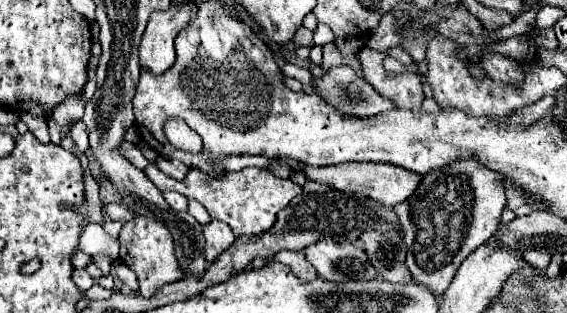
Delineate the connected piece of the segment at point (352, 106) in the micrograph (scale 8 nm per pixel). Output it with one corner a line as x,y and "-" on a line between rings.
335,65
327,69
323,77
313,77
311,87
327,105
343,115
365,119
395,109
393,101
381,97
373,85
359,77
349,65

